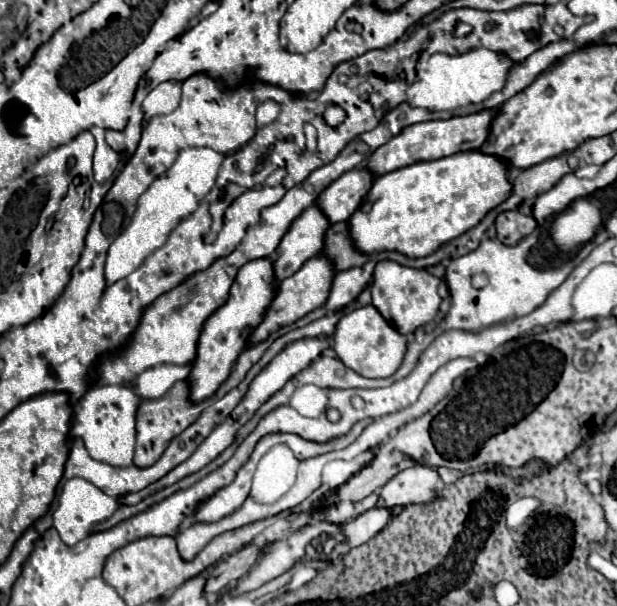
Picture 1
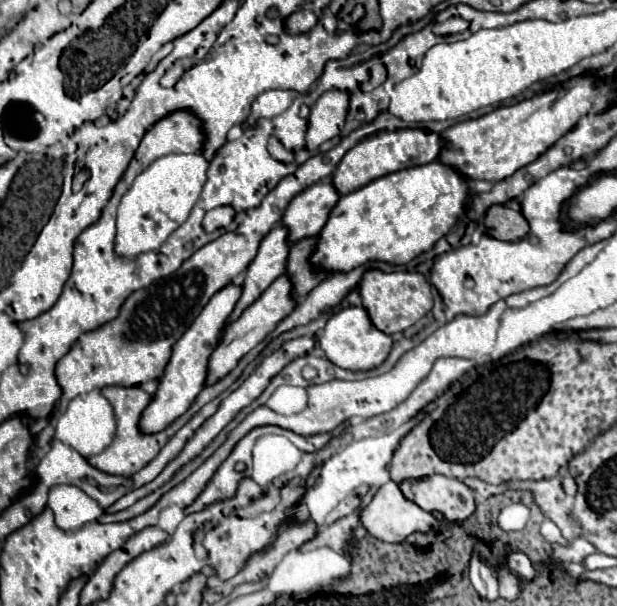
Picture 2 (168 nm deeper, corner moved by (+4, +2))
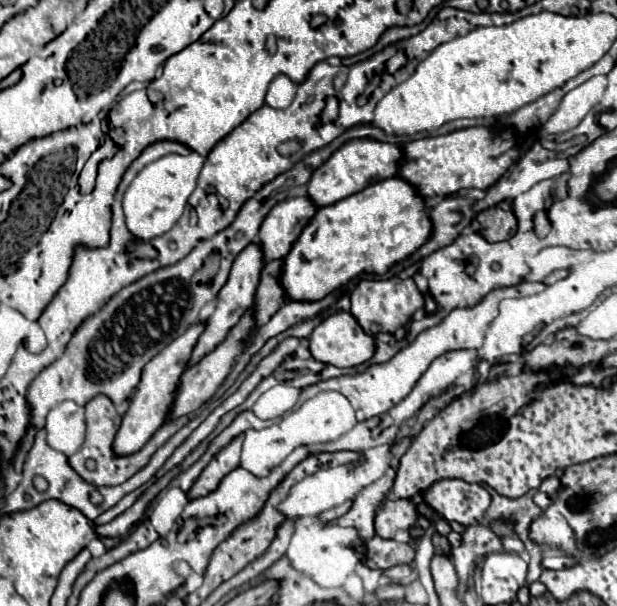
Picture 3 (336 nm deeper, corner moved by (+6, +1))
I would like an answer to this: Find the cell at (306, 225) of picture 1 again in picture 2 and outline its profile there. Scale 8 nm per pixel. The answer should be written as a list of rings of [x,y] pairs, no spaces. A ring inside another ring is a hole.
[[[275,225],[269,235],[261,241],[259,253],[253,259],[253,263],[249,265],[247,277],[243,281],[243,293],[241,299],[235,307],[235,311],[231,313],[229,321],[235,321],[243,309],[247,309],[253,301],[259,299],[259,295],[279,277],[283,275],[287,269],[283,269],[283,265],[287,265],[287,249],[291,249],[291,245],[287,245],[287,233],[283,233],[283,229],[279,229],[279,225]]]

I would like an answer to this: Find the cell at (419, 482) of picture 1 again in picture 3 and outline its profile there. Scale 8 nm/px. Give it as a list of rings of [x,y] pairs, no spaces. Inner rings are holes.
[[[439,480],[433,486],[429,486],[425,494],[425,502],[435,508],[445,520],[455,520],[463,526],[471,524],[483,524],[483,514],[491,504],[491,494],[481,484],[469,484],[465,480]]]

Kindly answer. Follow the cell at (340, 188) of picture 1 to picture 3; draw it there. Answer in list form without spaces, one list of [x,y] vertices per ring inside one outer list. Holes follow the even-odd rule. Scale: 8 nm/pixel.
[[[307,196],[283,200],[273,206],[259,230],[259,246],[265,262],[285,258],[315,212],[317,208]]]

